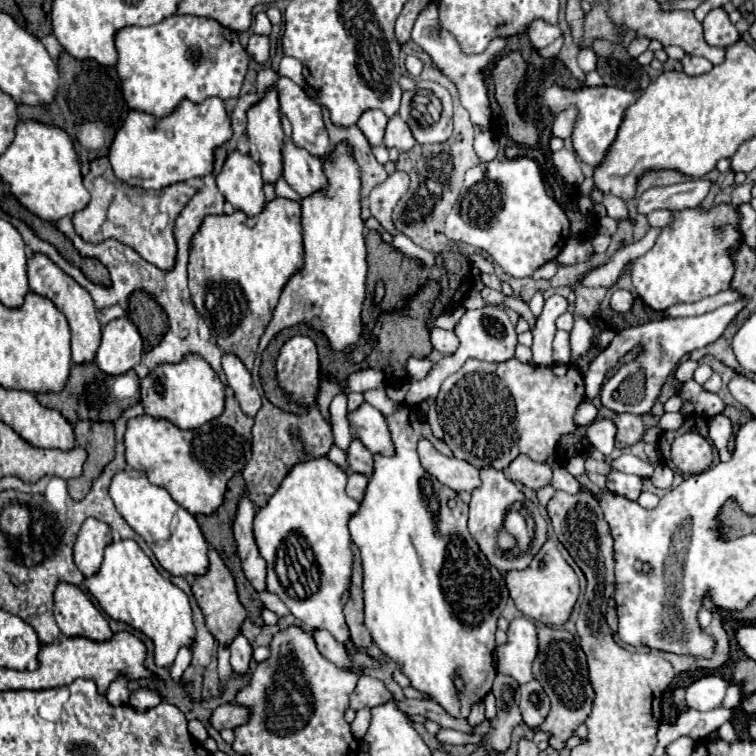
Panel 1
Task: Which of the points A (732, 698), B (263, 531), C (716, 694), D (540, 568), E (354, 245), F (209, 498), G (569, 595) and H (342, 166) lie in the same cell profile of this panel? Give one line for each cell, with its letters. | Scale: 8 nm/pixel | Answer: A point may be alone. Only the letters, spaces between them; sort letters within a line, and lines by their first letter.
A
B
C
D G
E H
F

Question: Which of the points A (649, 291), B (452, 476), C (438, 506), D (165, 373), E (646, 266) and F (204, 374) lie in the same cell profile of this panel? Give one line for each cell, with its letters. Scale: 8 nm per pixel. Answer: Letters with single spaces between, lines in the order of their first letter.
A E
B
C
D F

